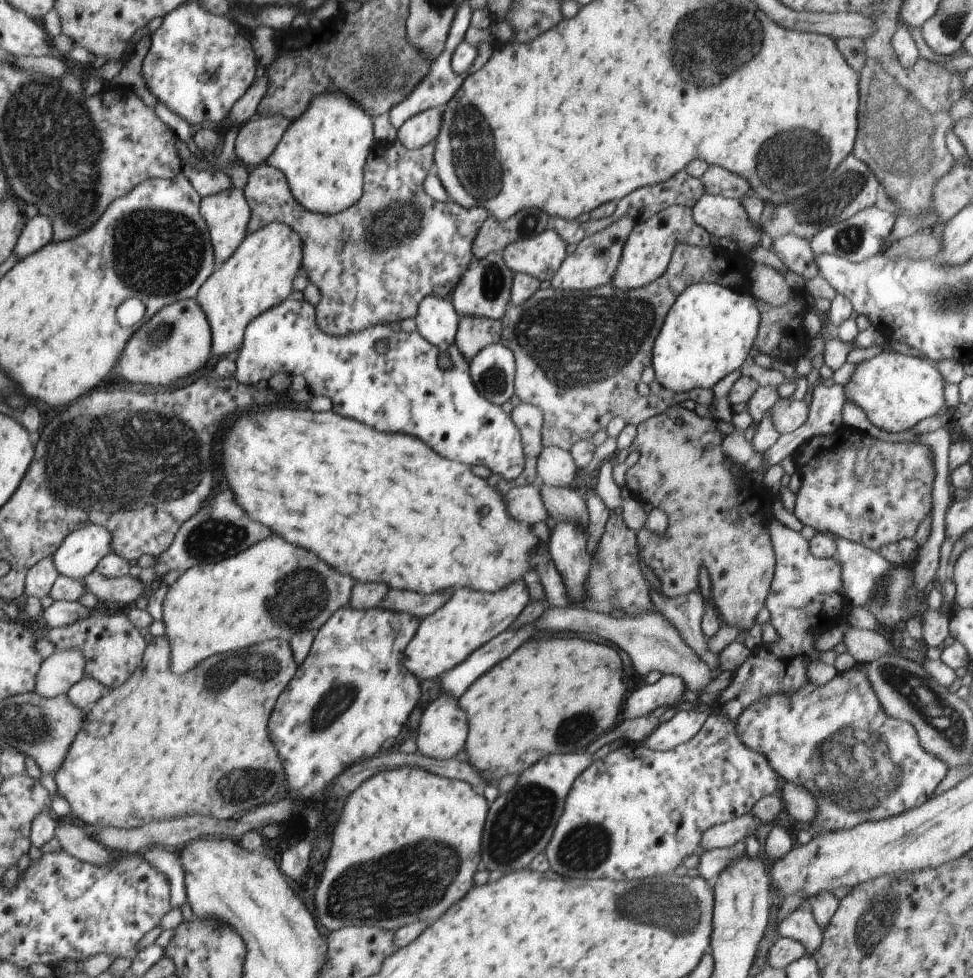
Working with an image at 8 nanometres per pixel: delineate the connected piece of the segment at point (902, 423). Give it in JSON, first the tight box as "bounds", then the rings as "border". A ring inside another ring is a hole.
{"bounds":[844,352,944,433],"border":[[[881,352],[878,356],[864,360],[856,366],[849,382],[844,385],[844,398],[860,406],[873,426],[889,433],[903,432],[918,425],[918,422],[935,416],[944,408],[944,378],[936,364],[925,358],[906,356],[900,352]]]}

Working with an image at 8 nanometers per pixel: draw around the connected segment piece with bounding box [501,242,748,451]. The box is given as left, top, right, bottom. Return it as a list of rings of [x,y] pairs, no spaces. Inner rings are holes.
[[[678,242],[668,269],[658,280],[638,289],[618,290],[612,284],[586,290],[554,290],[551,287],[540,288],[530,300],[522,305],[510,306],[504,314],[502,341],[515,359],[515,394],[522,403],[536,406],[542,410],[543,447],[554,446],[570,451],[580,440],[590,440],[596,432],[607,429],[612,418],[622,418],[627,424],[639,425],[642,422],[667,410],[666,404],[638,404],[642,396],[637,386],[646,366],[650,366],[653,348],[662,330],[666,316],[676,298],[698,282],[715,283],[724,287],[747,289],[748,277],[738,272],[734,266],[734,254],[722,250],[715,243],[706,248],[692,247]]]

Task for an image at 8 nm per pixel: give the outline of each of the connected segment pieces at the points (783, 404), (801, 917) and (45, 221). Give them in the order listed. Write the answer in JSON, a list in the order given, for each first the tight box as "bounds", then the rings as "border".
[{"bounds":[768,399,810,435],"border":[[[779,399],[773,408],[768,410],[772,416],[772,424],[780,435],[795,432],[808,420],[810,406],[799,399]]]},{"bounds":[778,903,823,956],"border":[[[807,903],[803,904],[798,910],[790,912],[788,918],[780,922],[778,931],[782,937],[802,942],[808,956],[813,955],[822,944],[823,930],[814,920]]]},{"bounds":[14,214,52,260],"border":[[[38,214],[28,220],[25,229],[22,230],[21,239],[17,242],[14,255],[18,260],[38,252],[52,241],[52,224],[50,218]]]}]

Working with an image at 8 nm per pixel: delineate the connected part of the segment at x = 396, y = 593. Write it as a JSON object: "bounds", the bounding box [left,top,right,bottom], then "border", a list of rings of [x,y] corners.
{"bounds":[379,589,450,620],"border":[[[390,589],[382,598],[379,607],[382,610],[410,614],[422,620],[442,608],[448,602],[448,598],[450,598],[448,592],[436,592],[436,594],[426,596],[426,594],[408,592],[408,590]]]}

